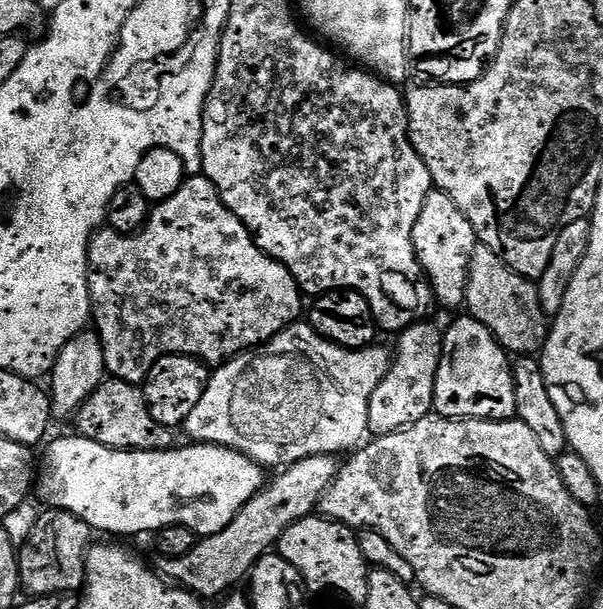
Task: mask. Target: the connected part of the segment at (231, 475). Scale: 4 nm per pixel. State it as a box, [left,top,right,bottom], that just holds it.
[36,435,266,538]

